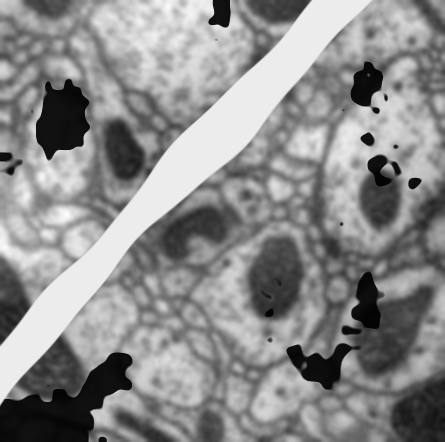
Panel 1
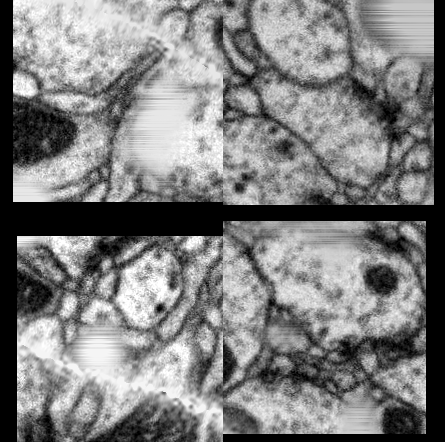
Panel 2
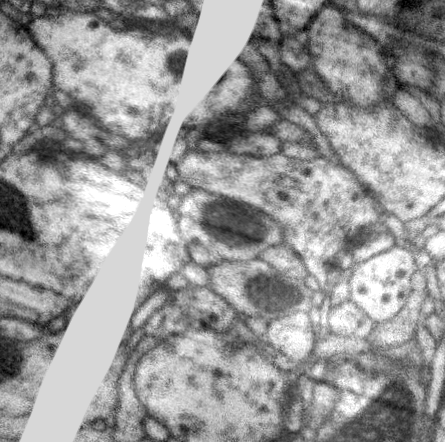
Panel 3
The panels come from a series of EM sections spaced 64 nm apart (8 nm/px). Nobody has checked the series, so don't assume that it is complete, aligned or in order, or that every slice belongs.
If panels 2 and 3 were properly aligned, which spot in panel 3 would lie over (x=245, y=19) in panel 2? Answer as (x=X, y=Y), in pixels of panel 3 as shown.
(x=300, y=53)

